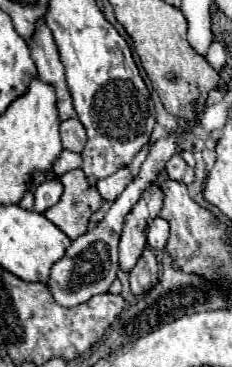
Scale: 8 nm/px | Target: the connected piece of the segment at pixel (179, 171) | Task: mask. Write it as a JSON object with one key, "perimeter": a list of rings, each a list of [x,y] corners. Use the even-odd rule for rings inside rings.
{"perimeter":[[[174,154],[174,156],[168,160],[166,172],[168,172],[168,178],[178,180],[178,182],[184,182],[186,186],[190,186],[190,184],[194,182],[194,168],[190,168],[180,154]]]}

